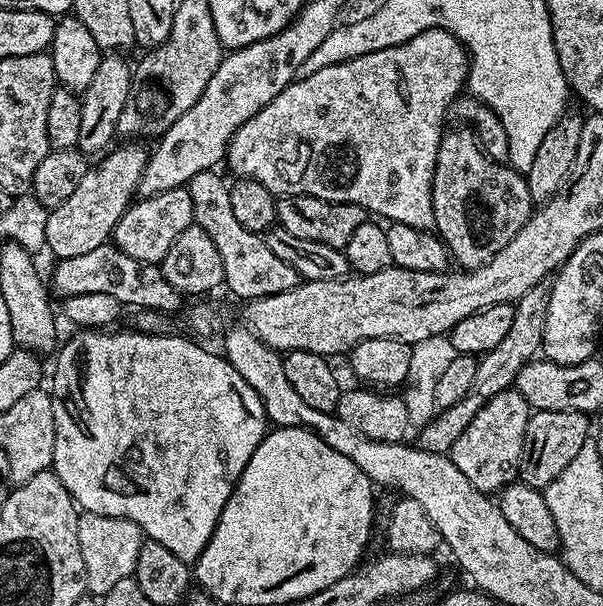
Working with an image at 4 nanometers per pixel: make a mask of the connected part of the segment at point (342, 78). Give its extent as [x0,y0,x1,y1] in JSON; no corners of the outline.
[225,28,469,230]

